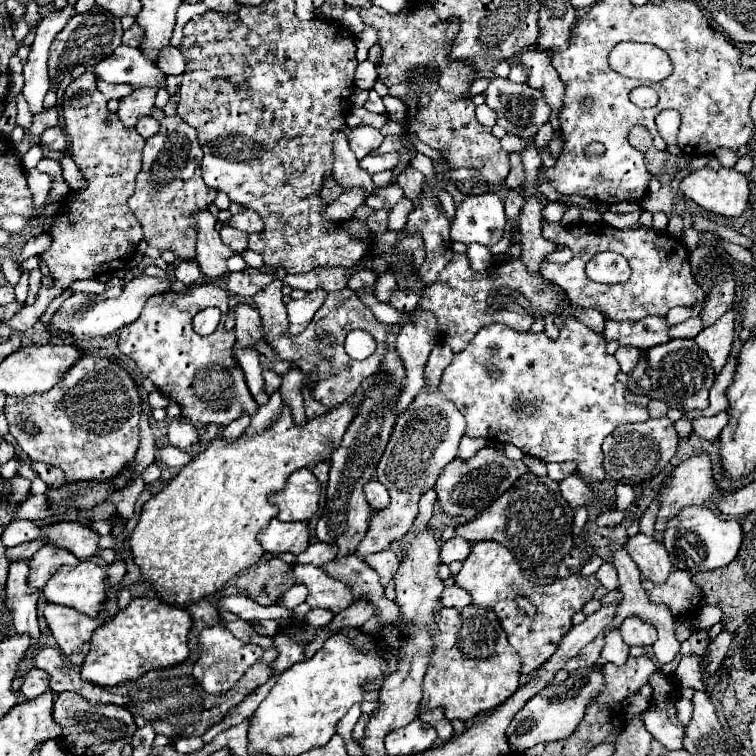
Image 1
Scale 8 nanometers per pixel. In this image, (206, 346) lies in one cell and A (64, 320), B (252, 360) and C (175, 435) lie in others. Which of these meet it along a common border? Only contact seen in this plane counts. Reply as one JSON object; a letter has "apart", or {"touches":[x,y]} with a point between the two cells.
{"A":{"touches":[142,309]},"B":{"touches":[243,374]},"C":{"touches":[190,421]}}

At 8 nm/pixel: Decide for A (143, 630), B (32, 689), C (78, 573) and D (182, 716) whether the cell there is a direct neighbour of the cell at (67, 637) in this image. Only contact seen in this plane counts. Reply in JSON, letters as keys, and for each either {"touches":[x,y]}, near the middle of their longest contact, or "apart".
{"A":{"touches":[89,642]},"B":"apart","C":{"touches":[76,608]},"D":{"touches":[66,659]}}

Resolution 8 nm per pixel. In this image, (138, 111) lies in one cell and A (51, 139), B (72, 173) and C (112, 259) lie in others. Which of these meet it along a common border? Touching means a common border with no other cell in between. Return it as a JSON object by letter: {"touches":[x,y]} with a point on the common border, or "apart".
{"A":"apart","B":"apart","C":{"touches":[122,122]}}

